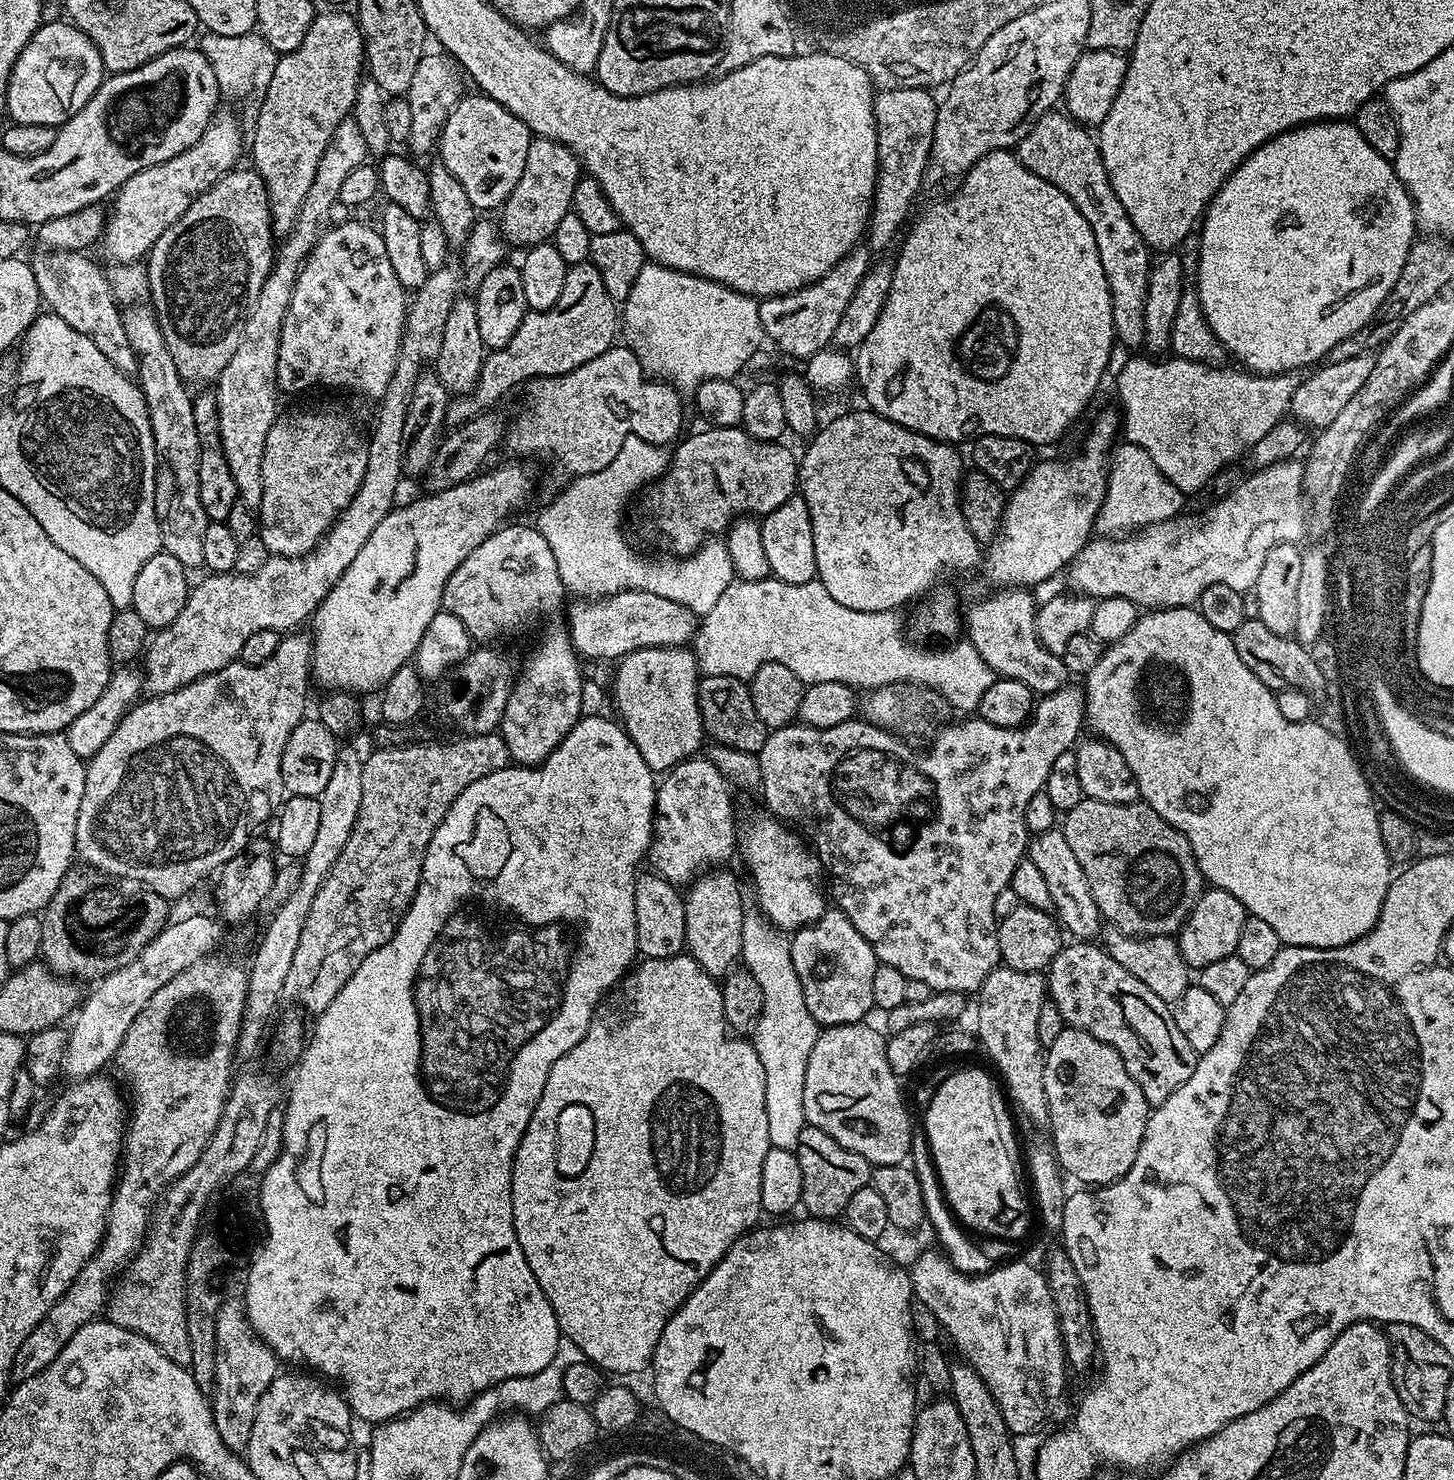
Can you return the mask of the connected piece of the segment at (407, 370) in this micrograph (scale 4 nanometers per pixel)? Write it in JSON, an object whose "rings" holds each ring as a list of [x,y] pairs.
{"rings":[[[481,219],[472,227],[468,241],[464,243],[464,280],[453,266],[439,268],[429,275],[428,281],[415,291],[408,306],[404,321],[404,337],[400,343],[400,356],[396,369],[390,378],[386,394],[378,402],[380,413],[376,425],[368,436],[368,457],[366,474],[346,510],[328,529],[324,539],[312,552],[304,556],[273,556],[260,570],[248,575],[208,574],[200,585],[188,594],[182,614],[170,622],[170,626],[159,629],[151,637],[143,657],[142,680],[152,696],[161,696],[178,690],[203,676],[214,674],[239,657],[242,646],[250,634],[258,630],[274,630],[284,634],[296,630],[300,624],[316,613],[316,608],[330,594],[330,590],[342,578],[346,566],[354,562],[358,550],[366,546],[374,526],[392,511],[396,500],[396,487],[402,481],[404,470],[404,427],[408,403],[416,381],[425,371],[424,363],[435,361],[442,346],[442,334],[446,330],[446,318],[461,295],[460,287],[465,284],[469,290],[479,288],[482,278],[490,274],[505,259],[505,241],[497,225]]]}

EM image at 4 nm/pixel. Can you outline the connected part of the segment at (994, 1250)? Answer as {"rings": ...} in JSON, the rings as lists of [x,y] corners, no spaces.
{"rings":[[[923,1130],[912,1133],[910,1164],[916,1171],[918,1182],[921,1183],[925,1214],[936,1232],[935,1243],[957,1271],[967,1272],[969,1276],[980,1276],[984,1272],[1000,1268],[1003,1264],[1013,1263],[1015,1256],[1012,1255],[1015,1254],[1017,1247],[1013,1241],[977,1238],[957,1220],[956,1215],[948,1207],[948,1201],[944,1199],[944,1189],[940,1187],[940,1177],[936,1175],[936,1165],[932,1162],[932,1147],[929,1146],[928,1136]]]}

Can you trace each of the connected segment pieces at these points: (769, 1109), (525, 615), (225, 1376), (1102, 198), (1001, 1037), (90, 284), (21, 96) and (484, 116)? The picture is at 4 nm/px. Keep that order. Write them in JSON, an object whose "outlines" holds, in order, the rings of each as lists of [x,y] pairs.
{"outlines":[[[[752,902],[744,906],[740,955],[743,967],[752,972],[762,986],[764,1005],[754,1029],[754,1043],[758,1058],[762,1058],[762,1066],[766,1070],[766,1130],[770,1134],[770,1145],[773,1148],[795,1149],[798,1134],[802,1134],[806,1127],[802,1102],[806,1062],[822,1028],[810,1010],[806,1010],[806,998],[802,994],[802,982],[794,970],[789,937],[769,924],[766,914]]],[[[512,523],[492,532],[450,574],[440,599],[443,611],[454,614],[476,642],[508,636],[518,631],[520,624],[528,624],[539,616],[552,616],[565,607],[566,589],[562,574],[558,574],[558,562],[554,562],[554,550],[542,538],[539,527]]],[[[225,1299],[218,1312],[217,1318],[217,1368],[216,1368],[216,1388],[210,1397],[212,1405],[212,1417],[214,1426],[218,1426],[218,1434],[222,1442],[231,1452],[243,1453],[250,1442],[250,1430],[254,1430],[254,1414],[258,1414],[258,1402],[262,1402],[262,1394],[274,1382],[278,1375],[278,1357],[259,1336],[252,1330],[252,1323],[248,1320],[247,1311],[239,1299]]],[[[1053,110],[1044,113],[1032,125],[1026,138],[1020,140],[1014,151],[1026,170],[1058,186],[1058,190],[1062,190],[1062,194],[1074,202],[1082,218],[1090,222],[1112,295],[1112,330],[1115,339],[1132,348],[1128,350],[1136,350],[1144,343],[1144,303],[1148,293],[1150,249],[1138,230],[1134,230],[1134,222],[1130,222],[1126,210],[1122,210],[1122,202],[1118,202],[1118,194],[1114,194],[1114,186],[1110,186],[1099,143],[1093,133],[1091,136],[1088,132],[1091,131],[1085,125],[1077,124],[1063,111]]],[[[998,966],[984,979],[984,985],[978,990],[979,996],[980,1005],[976,1008],[976,1028],[974,1027],[979,1043],[996,1063],[1001,1076],[999,1079],[1011,1103],[1016,1103],[1034,1123],[1047,1125],[1045,1053],[1038,1040],[1039,1011],[1046,1001],[1045,977],[1039,972],[1023,972]]],[[[60,251],[40,254],[31,259],[32,273],[41,301],[78,334],[90,337],[94,346],[105,355],[111,364],[125,376],[135,377],[137,358],[127,341],[125,327],[121,324],[123,313],[116,302],[105,274],[84,252]]],[[[60,20],[53,24],[41,23],[40,29],[32,35],[22,54],[18,54],[18,62],[14,62],[14,70],[8,79],[7,115],[7,119],[13,124],[65,124],[71,116],[78,114],[78,110],[82,110],[82,106],[86,106],[86,102],[90,102],[90,98],[106,78],[104,63],[94,42],[90,42],[90,38],[70,22]]],[[[465,95],[453,106],[452,113],[448,115],[448,120],[440,131],[438,160],[462,184],[462,190],[466,190],[466,198],[470,198],[472,205],[478,210],[484,208],[496,210],[503,205],[504,199],[514,190],[514,186],[518,186],[522,170],[526,170],[526,150],[530,150],[530,142],[534,137],[517,116],[510,114],[510,110],[506,110],[488,96],[475,95]]]]}

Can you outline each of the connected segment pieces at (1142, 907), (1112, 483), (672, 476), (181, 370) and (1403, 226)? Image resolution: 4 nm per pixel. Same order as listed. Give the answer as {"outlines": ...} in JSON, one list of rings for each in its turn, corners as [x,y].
{"outlines":[[[[1083,799],[1074,806],[1074,810],[1063,813],[1062,831],[1066,842],[1070,842],[1070,850],[1074,850],[1074,858],[1078,858],[1078,866],[1082,866],[1082,874],[1086,874],[1086,882],[1090,882],[1090,894],[1094,894],[1094,902],[1098,906],[1101,917],[1108,920],[1113,929],[1125,932],[1128,936],[1172,936],[1179,933],[1180,927],[1188,920],[1194,910],[1198,898],[1206,891],[1204,875],[1200,873],[1198,862],[1194,858],[1194,850],[1190,850],[1190,842],[1166,818],[1162,818],[1149,804],[1137,802],[1135,804],[1115,804],[1114,802],[1098,802],[1097,800]]],[[[1127,442],[1121,443],[1110,460],[1108,489],[1104,495],[1100,513],[1096,515],[1095,531],[1101,537],[1112,538],[1117,534],[1131,534],[1139,529],[1149,528],[1152,524],[1163,520],[1175,520],[1185,511],[1184,500],[1186,500],[1185,493],[1180,492],[1178,486],[1174,486],[1174,482],[1170,482],[1170,478],[1162,474],[1162,470],[1158,470],[1154,458],[1150,458],[1150,454],[1142,450],[1142,446],[1134,446]]],[[[708,426],[705,429],[705,432],[696,432],[693,436],[685,435],[675,445],[676,452],[674,448],[667,472],[651,486],[645,487],[635,501],[637,518],[644,520],[648,528],[656,527],[669,540],[668,548],[672,551],[669,553],[676,558],[691,556],[710,534],[723,533],[737,518],[747,517],[744,516],[747,512],[753,512],[756,515],[753,517],[763,518],[798,492],[798,456],[784,442],[756,440],[740,426]]],[[[233,170],[226,173],[214,187],[207,188],[189,206],[186,214],[182,214],[178,218],[178,222],[174,222],[174,226],[170,226],[170,230],[166,230],[166,234],[162,234],[162,238],[158,238],[158,242],[152,247],[152,251],[146,257],[146,271],[148,273],[146,291],[152,295],[150,307],[156,314],[156,321],[162,330],[162,338],[166,338],[166,350],[170,350],[170,358],[174,358],[174,366],[178,366],[178,374],[184,380],[185,385],[188,386],[193,386],[192,384],[204,384],[200,386],[211,385],[222,374],[226,362],[230,362],[234,350],[238,350],[238,342],[242,338],[242,330],[244,329],[248,312],[252,308],[254,301],[258,298],[258,294],[266,282],[268,273],[272,271],[274,263],[272,215],[268,209],[268,191],[264,185],[264,180],[255,170],[247,170],[248,172],[240,171]]],[[[1347,119],[1326,120],[1292,128],[1250,153],[1208,203],[1208,210],[1202,217],[1203,228],[1204,233],[1200,236],[1200,273],[1194,285],[1194,291],[1200,298],[1200,309],[1204,311],[1204,317],[1225,353],[1241,360],[1244,363],[1241,365],[1257,376],[1276,376],[1279,372],[1304,370],[1307,364],[1315,365],[1323,361],[1328,352],[1342,342],[1342,338],[1350,338],[1350,334],[1362,330],[1362,326],[1372,321],[1372,315],[1380,309],[1390,290],[1394,290],[1394,282],[1398,282],[1402,266],[1406,266],[1406,258],[1418,236],[1416,206],[1412,195],[1398,178],[1393,161],[1378,154],[1378,150],[1374,150],[1374,146],[1370,146],[1370,142],[1358,134],[1355,123]]]]}

